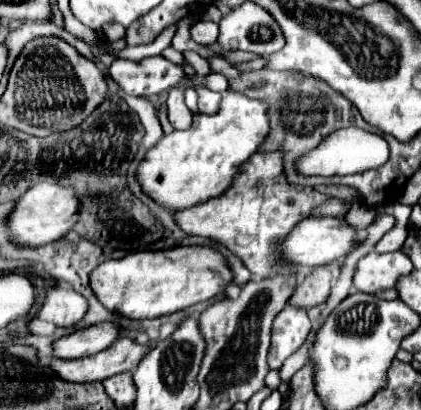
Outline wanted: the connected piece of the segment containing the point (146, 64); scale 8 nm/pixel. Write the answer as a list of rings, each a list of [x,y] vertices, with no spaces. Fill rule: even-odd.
[[[151,56],[137,62],[115,58],[109,74],[123,88],[123,92],[131,96],[161,94],[185,78],[183,70],[163,56]]]

